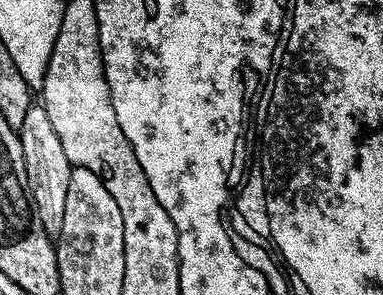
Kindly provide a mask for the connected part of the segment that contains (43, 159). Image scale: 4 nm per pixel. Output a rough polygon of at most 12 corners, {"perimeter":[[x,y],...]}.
{"perimeter":[[44,105],[19,137],[45,231],[63,228],[71,167]]}

